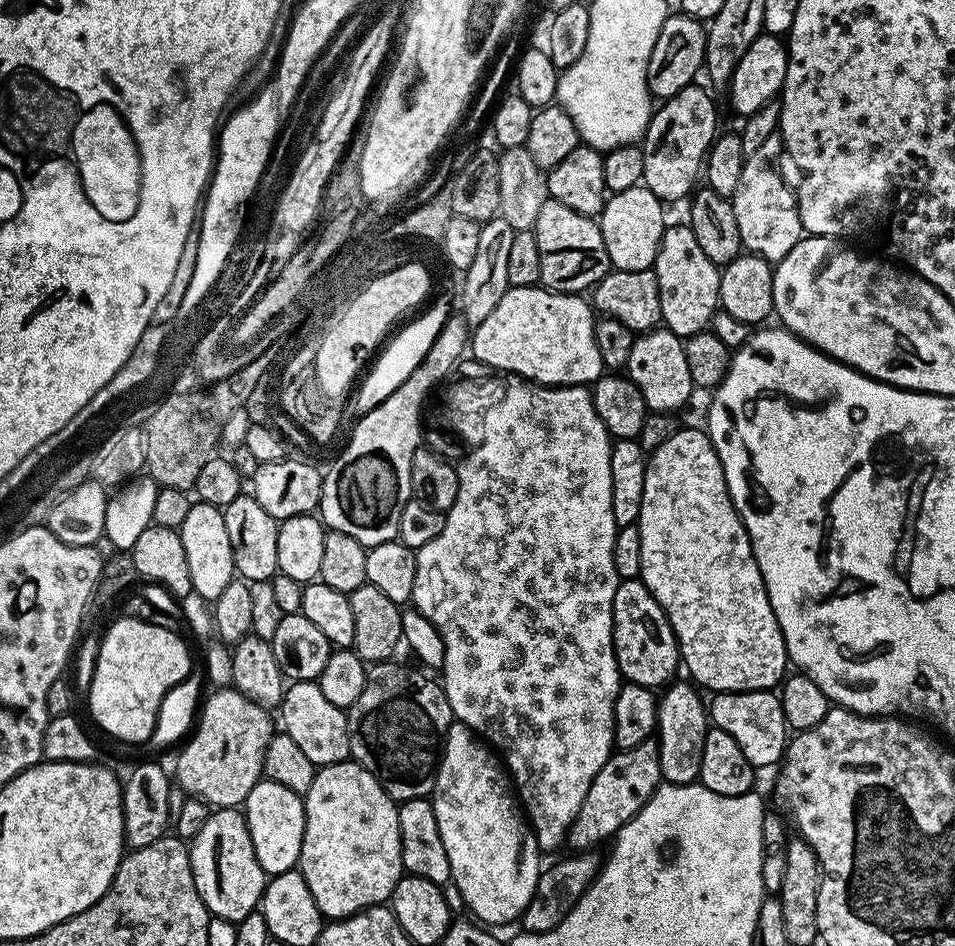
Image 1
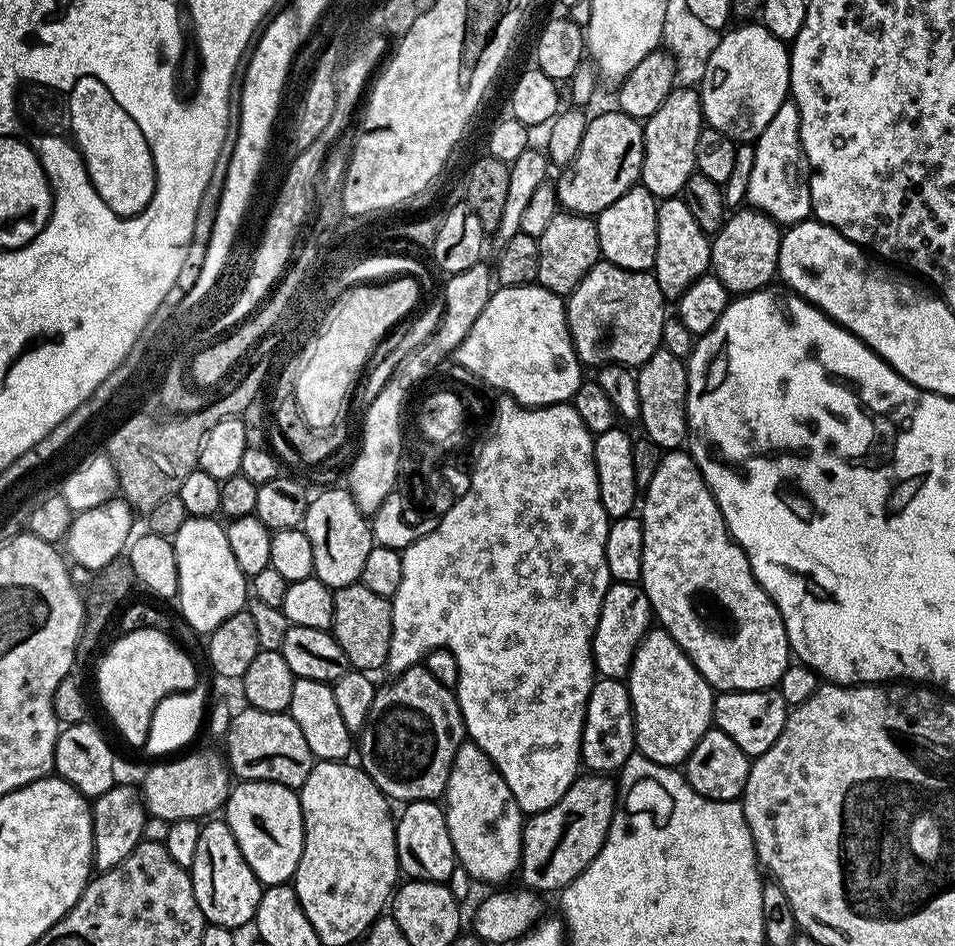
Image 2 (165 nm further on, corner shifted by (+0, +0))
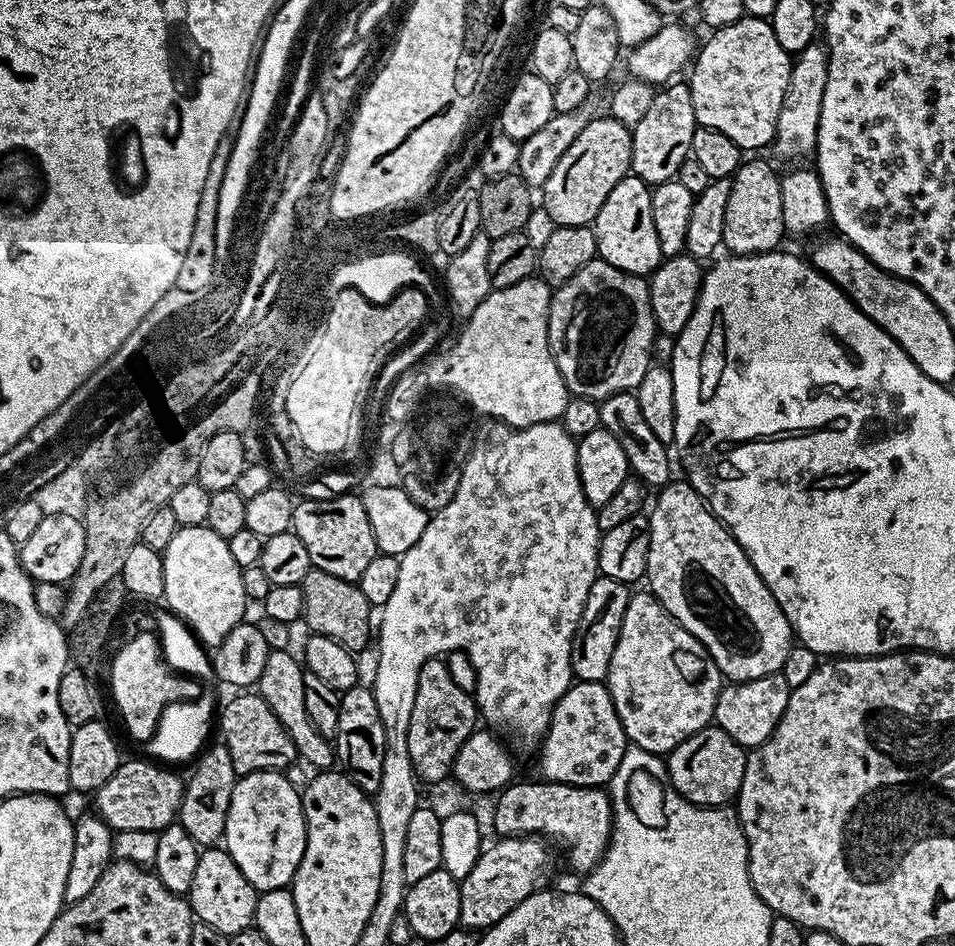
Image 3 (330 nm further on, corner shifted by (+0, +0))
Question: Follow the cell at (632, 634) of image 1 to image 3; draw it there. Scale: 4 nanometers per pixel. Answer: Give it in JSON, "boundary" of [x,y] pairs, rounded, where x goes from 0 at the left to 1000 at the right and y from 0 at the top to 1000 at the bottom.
{"boundary":[[[625,608],[618,619],[618,628],[614,632],[612,648],[599,681],[599,714],[604,720],[636,720],[639,696],[643,696],[643,683],[647,683],[647,670],[651,666],[651,653],[655,649],[659,629],[659,618],[643,611]]]}

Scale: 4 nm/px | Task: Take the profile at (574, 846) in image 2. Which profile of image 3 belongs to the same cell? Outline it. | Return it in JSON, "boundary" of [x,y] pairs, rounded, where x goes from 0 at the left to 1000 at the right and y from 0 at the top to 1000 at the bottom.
{"boundary":[[[550,882],[524,886],[513,899],[503,902],[492,924],[482,931],[482,977],[490,983],[515,981],[545,953],[569,940],[575,933],[577,899],[573,887]]]}

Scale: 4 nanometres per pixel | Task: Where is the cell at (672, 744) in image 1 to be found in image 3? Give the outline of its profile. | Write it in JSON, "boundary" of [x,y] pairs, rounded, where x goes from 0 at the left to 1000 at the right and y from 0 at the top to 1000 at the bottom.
{"boundary":[[[671,624],[663,625],[658,631],[651,666],[647,670],[647,683],[643,683],[643,696],[639,696],[635,726],[641,735],[645,754],[659,783],[677,795],[698,797],[718,784],[718,780],[747,764],[756,716],[739,683],[735,683],[735,679],[731,679],[727,670],[719,668],[692,641],[687,630],[677,624]]]}

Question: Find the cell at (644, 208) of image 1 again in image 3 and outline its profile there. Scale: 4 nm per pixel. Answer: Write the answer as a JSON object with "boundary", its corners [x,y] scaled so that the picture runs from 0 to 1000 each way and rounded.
{"boundary":[[[661,184],[653,186],[651,192],[647,192],[647,197],[643,197],[639,205],[635,205],[635,214],[630,214],[630,222],[626,222],[622,234],[627,274],[666,292],[677,293],[693,276],[689,246],[682,225],[683,202],[672,188]]]}

